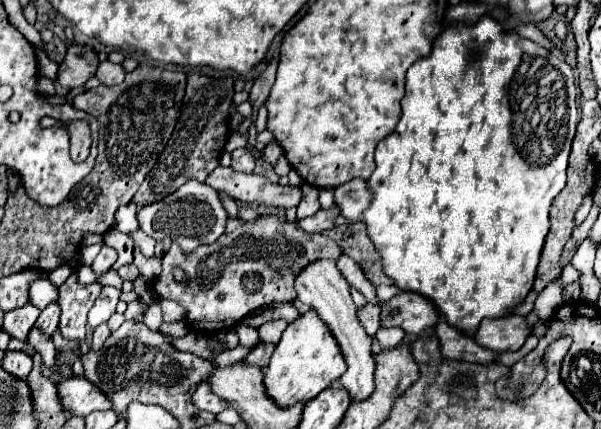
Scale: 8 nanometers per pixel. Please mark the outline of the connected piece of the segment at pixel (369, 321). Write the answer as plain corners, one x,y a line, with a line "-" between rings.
366,303
362,309
358,309
358,321
362,323
362,327
366,329
368,335
376,335
376,331
380,329
380,307
376,303

